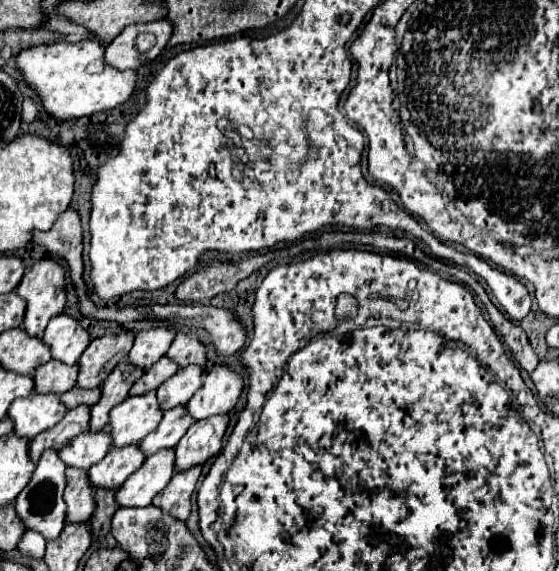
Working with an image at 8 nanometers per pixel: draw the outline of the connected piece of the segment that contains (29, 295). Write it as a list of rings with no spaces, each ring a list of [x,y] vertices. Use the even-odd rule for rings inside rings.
[[[42,259],[36,265],[32,265],[26,275],[22,277],[20,285],[16,287],[16,293],[26,301],[26,315],[24,315],[24,323],[22,329],[30,335],[30,337],[40,337],[48,325],[48,321],[52,317],[56,317],[58,313],[64,311],[64,303],[66,303],[66,273],[62,269],[60,263],[56,263],[54,259]]]

